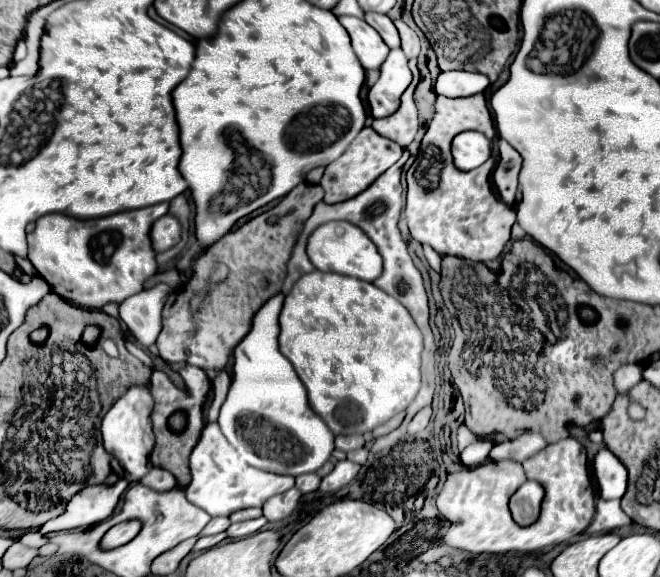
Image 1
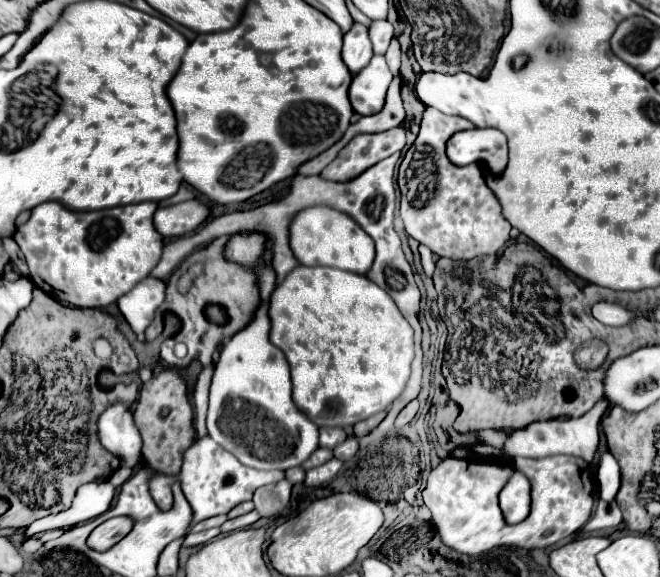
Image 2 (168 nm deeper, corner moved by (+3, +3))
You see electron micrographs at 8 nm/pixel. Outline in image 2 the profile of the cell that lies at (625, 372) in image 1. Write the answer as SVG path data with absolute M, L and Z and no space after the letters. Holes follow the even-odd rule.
M601 399L589 413L579 419L551 419L551 421L537 421L527 425L525 429L517 429L511 433L509 441L505 443L505 453L513 457L547 457L547 455L575 455L585 461L591 461L599 447L599 421L607 411L607 401Z

